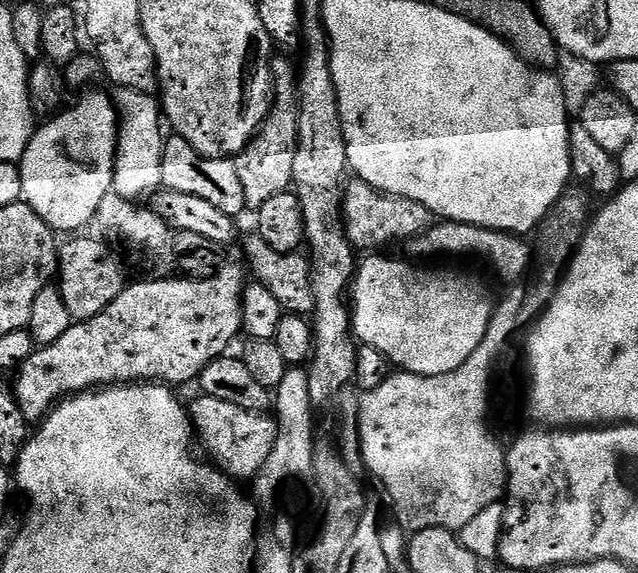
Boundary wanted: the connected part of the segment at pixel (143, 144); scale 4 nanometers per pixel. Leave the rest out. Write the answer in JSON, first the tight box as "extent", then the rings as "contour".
{"extent":[113,90,165,201],"contour":[[[122,90],[118,95],[119,97],[116,96],[115,103],[119,108],[119,134],[117,137],[117,160],[115,161],[115,169],[113,170],[113,191],[117,193],[119,197],[123,197],[124,199],[141,201],[144,200],[141,199],[144,195],[146,195],[146,197],[152,196],[154,192],[161,187],[161,166],[163,165],[163,149],[165,148],[165,139],[163,138],[163,134],[161,135],[161,123],[163,127],[163,111],[159,106],[158,100],[154,98],[152,94]]]}

